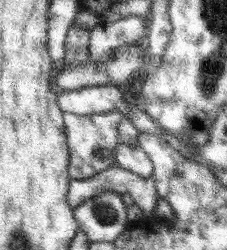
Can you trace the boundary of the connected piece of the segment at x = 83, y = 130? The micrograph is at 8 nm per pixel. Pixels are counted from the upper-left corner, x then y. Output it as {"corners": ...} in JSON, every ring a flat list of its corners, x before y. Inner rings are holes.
{"corners":[[108,111,100,114,80,116,64,113,65,135,69,147,68,174,74,180,90,178,115,164,114,153,120,144,118,125,124,120,120,111]]}

